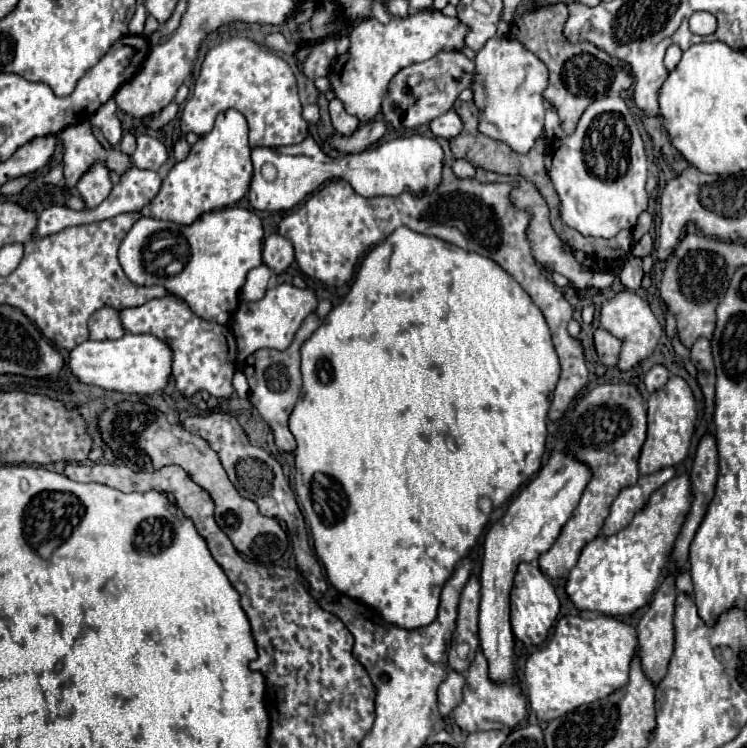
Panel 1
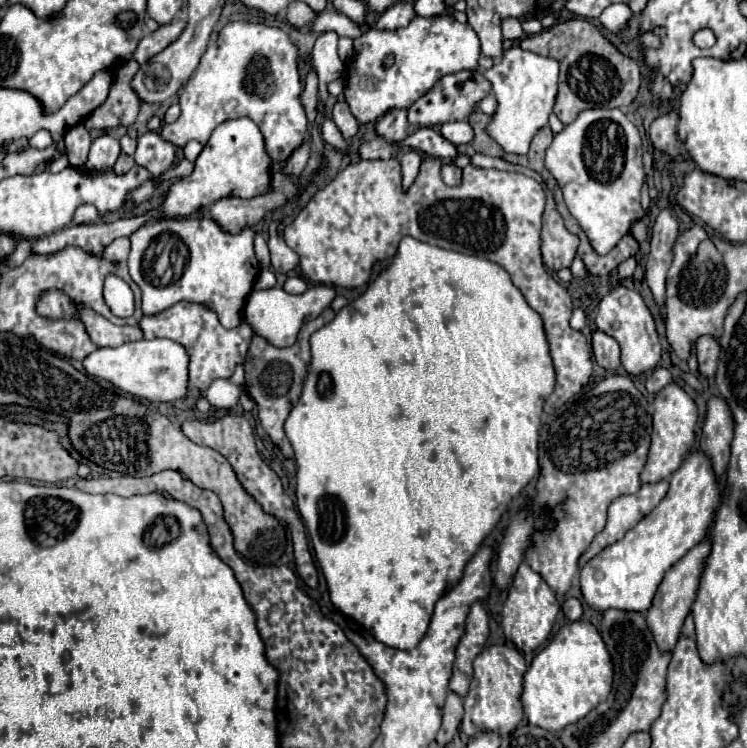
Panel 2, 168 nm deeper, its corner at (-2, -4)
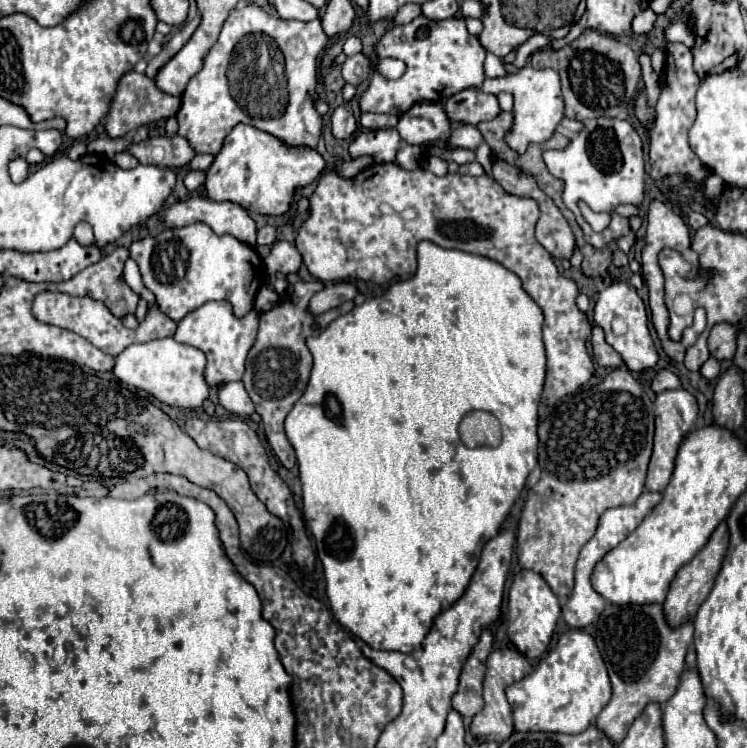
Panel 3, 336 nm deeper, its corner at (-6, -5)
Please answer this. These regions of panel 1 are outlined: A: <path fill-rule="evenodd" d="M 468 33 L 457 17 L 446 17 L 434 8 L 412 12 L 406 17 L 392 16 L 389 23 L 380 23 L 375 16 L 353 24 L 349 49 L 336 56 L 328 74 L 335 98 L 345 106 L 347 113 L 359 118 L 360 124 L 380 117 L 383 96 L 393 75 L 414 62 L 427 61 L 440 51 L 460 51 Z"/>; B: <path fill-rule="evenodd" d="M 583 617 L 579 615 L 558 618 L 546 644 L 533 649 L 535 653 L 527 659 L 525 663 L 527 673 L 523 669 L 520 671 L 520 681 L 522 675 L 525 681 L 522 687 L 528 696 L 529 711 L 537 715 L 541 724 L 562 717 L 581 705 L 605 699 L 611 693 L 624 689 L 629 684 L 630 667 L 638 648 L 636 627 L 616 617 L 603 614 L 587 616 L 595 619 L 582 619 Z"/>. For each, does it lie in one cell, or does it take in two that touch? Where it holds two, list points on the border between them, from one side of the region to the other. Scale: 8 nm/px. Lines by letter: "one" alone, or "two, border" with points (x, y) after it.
A: one
B: one

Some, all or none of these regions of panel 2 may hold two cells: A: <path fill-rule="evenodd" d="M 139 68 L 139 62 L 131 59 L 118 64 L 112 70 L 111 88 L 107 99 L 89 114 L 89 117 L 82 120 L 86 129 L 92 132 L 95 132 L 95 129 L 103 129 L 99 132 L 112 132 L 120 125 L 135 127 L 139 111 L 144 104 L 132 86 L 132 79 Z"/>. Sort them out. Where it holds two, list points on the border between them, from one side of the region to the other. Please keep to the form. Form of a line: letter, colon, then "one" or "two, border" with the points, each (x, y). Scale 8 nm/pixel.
A: one

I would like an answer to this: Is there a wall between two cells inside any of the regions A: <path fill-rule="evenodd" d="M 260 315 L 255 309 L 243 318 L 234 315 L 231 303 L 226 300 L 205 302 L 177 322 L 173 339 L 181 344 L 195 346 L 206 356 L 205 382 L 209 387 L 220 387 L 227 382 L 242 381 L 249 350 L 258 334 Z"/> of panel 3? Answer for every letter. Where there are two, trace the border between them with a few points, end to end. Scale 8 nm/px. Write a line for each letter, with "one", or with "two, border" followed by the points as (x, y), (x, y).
A: one

